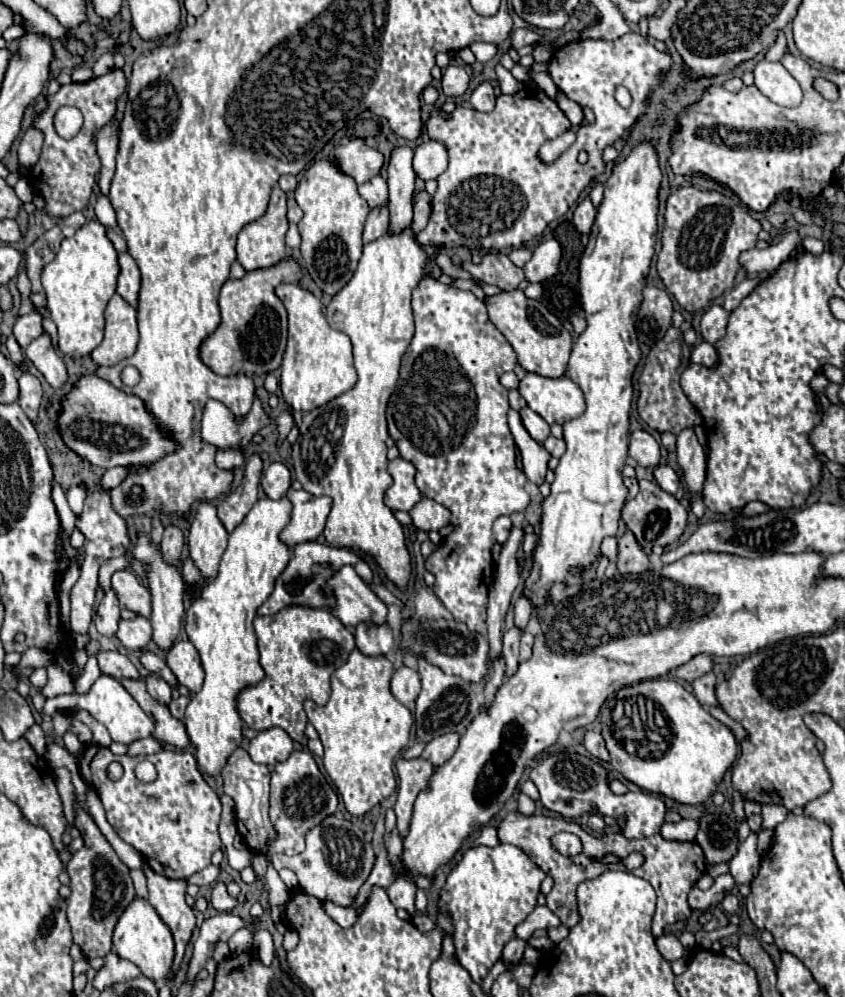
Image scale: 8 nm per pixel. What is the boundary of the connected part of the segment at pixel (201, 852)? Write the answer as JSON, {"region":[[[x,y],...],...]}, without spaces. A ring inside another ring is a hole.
{"region":[[[86,745],[86,751],[78,759],[80,775],[86,781],[88,787],[92,787],[98,797],[102,799],[102,805],[106,809],[106,819],[114,827],[114,831],[120,835],[122,841],[132,845],[148,863],[150,869],[154,869],[158,875],[164,875],[168,879],[186,879],[196,871],[202,871],[210,865],[210,857],[214,851],[222,849],[220,837],[218,837],[218,823],[220,823],[220,799],[210,789],[210,785],[204,781],[202,773],[196,767],[196,759],[190,751],[174,751],[174,749],[162,749],[154,755],[112,755],[108,747],[98,745]],[[148,759],[154,763],[158,777],[152,783],[142,783],[134,775],[134,767],[138,761]],[[116,761],[122,765],[124,775],[116,781],[108,777],[108,765]]]}

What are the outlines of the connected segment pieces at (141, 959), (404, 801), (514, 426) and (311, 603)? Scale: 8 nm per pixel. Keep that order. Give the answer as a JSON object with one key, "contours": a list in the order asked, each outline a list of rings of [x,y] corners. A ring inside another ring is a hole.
{"contours":[[[[136,897],[122,913],[122,917],[118,919],[116,927],[114,927],[114,937],[112,937],[114,949],[122,959],[132,961],[134,965],[138,965],[138,969],[142,971],[142,975],[160,981],[168,975],[172,959],[174,959],[174,939],[172,933],[168,929],[168,925],[158,917],[156,909],[146,901]]],[[[400,757],[396,761],[396,771],[398,771],[398,799],[394,805],[398,823],[396,827],[400,829],[400,835],[406,835],[408,831],[408,823],[410,823],[410,815],[412,815],[412,803],[418,795],[420,789],[426,787],[430,775],[432,775],[432,765],[430,761],[422,759],[422,757],[414,757],[414,759],[404,759]]],[[[510,409],[507,419],[510,431],[514,435],[514,441],[516,441],[518,449],[520,449],[522,467],[524,467],[524,473],[526,473],[528,481],[532,481],[536,485],[542,485],[544,483],[544,475],[548,471],[548,461],[550,461],[552,455],[542,445],[532,441],[532,437],[528,435],[528,431],[524,429],[524,425],[520,421],[518,411]]],[[[316,541],[296,545],[292,549],[290,563],[276,579],[276,587],[272,595],[268,597],[268,601],[258,609],[258,615],[274,615],[290,605],[306,605],[310,609],[334,611],[334,601],[326,601],[326,597],[322,597],[322,581],[326,581],[326,569],[322,569],[322,565],[330,565],[330,569],[338,569],[338,565],[354,565],[358,561],[360,557],[350,549],[338,549],[338,547],[330,547],[326,543],[316,543]]]]}

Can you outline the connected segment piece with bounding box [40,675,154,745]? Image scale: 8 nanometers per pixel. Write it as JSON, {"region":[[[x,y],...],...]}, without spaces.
{"region":[[[100,675],[96,679],[96,683],[92,685],[88,695],[74,695],[74,697],[72,695],[56,695],[56,697],[48,699],[40,713],[42,715],[52,715],[58,709],[70,709],[70,707],[82,707],[82,709],[90,711],[108,729],[108,733],[110,733],[114,743],[128,745],[132,741],[138,741],[138,739],[144,739],[144,737],[152,737],[152,733],[154,733],[152,719],[140,709],[136,699],[110,675]]]}

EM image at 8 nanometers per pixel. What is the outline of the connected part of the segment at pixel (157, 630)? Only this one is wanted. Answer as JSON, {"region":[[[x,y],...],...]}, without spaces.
{"region":[[[138,535],[132,553],[134,553],[134,557],[138,561],[142,561],[148,567],[146,577],[148,577],[148,587],[150,587],[150,593],[152,593],[152,617],[150,617],[150,623],[152,623],[152,629],[154,629],[154,641],[162,649],[170,649],[174,639],[180,633],[180,621],[182,621],[182,615],[184,615],[184,605],[182,605],[182,599],[184,599],[184,579],[182,579],[178,567],[168,565],[162,559],[160,551],[152,545],[152,541],[146,535]]]}

